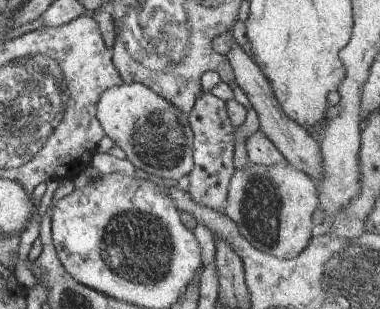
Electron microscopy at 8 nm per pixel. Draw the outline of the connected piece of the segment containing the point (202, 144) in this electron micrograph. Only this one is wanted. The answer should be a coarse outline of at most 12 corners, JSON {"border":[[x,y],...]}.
{"border":[[203,90],[189,116],[189,194],[225,213],[235,127]]}

